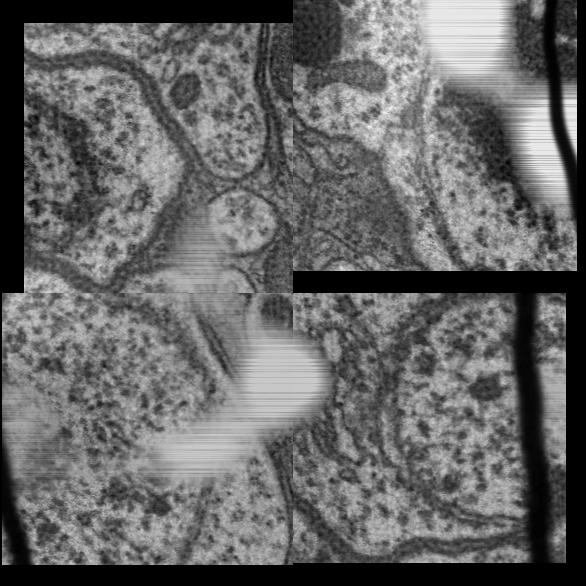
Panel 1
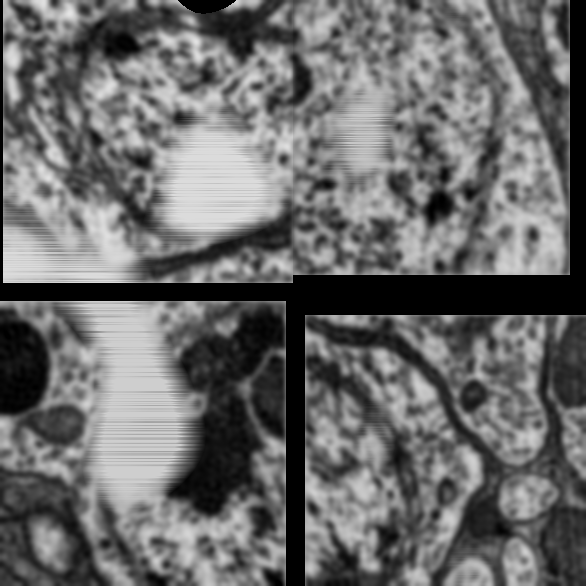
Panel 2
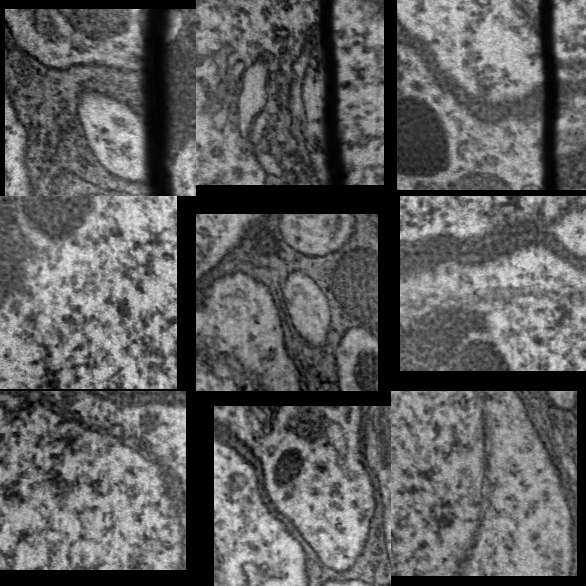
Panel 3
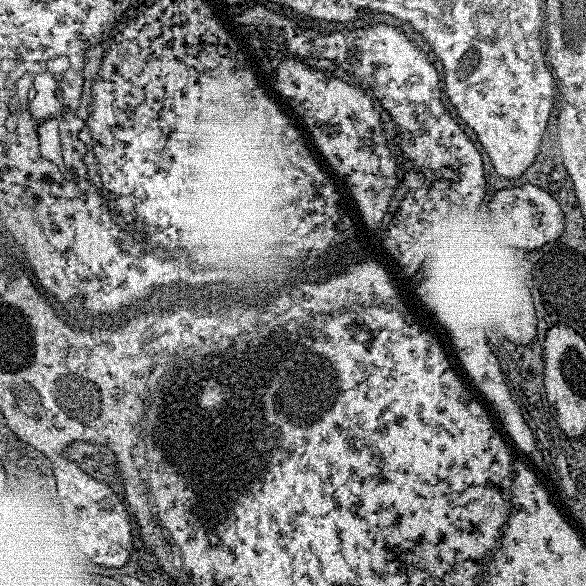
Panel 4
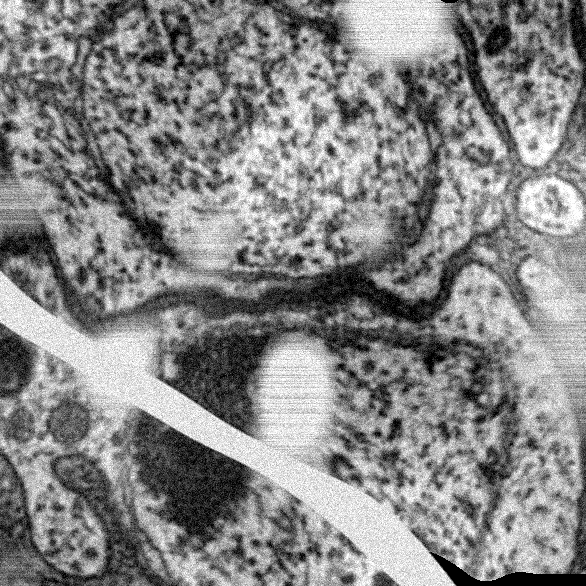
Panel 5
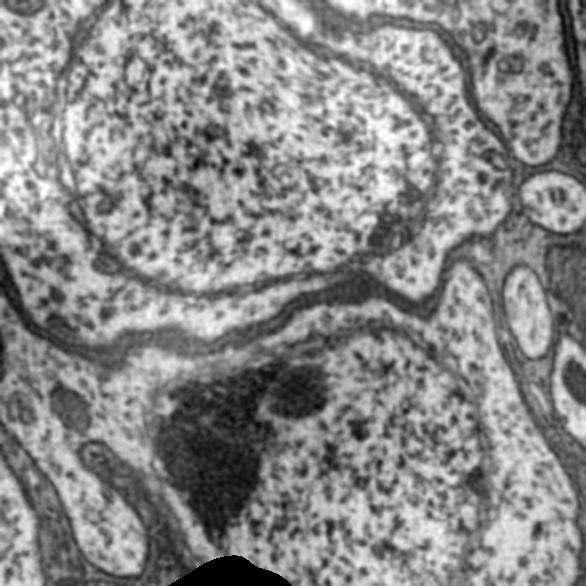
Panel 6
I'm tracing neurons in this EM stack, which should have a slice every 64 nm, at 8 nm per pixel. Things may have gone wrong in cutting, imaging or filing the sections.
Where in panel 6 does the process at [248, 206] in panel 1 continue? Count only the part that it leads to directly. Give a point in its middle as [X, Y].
[555, 199]

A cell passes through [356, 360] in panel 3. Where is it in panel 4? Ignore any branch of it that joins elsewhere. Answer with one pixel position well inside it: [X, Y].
[572, 377]

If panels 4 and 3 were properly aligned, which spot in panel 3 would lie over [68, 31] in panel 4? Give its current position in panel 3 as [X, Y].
[273, 27]

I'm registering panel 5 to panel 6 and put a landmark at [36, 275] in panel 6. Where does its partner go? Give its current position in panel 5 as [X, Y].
[73, 238]

